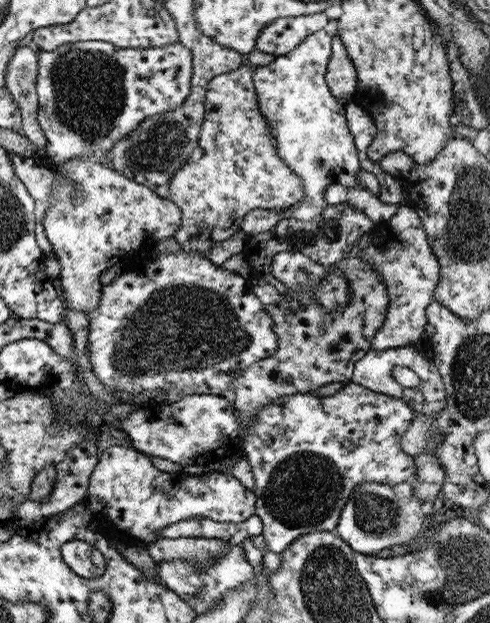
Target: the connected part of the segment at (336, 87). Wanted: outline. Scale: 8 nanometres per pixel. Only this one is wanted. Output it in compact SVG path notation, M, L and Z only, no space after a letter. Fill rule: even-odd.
M339 35L333 38L331 51L331 61L326 67L326 82L330 87L330 94L337 97L340 103L346 103L352 100L352 95L358 88L356 68L352 60L348 58L348 53Z

